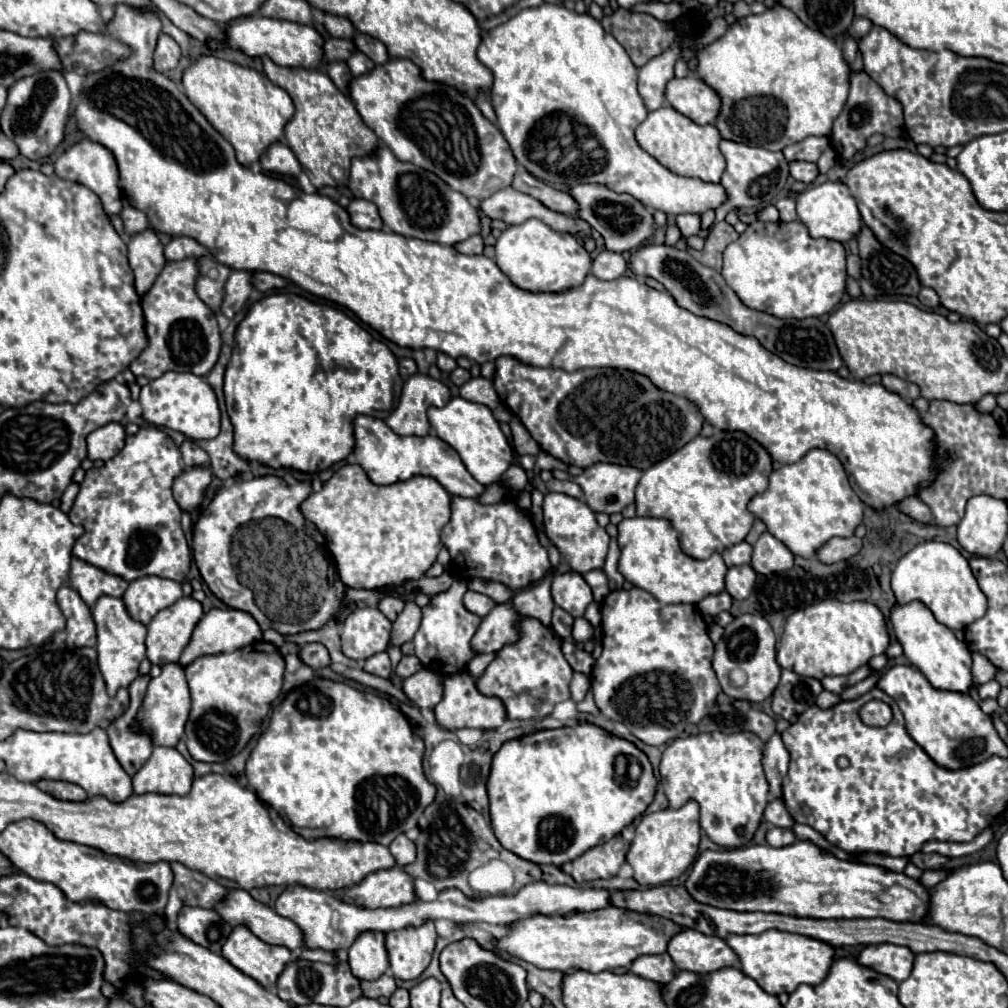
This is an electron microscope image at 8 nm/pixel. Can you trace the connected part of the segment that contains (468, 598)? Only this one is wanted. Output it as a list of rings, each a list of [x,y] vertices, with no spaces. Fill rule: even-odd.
[[[467,591],[467,593],[465,593],[463,603],[465,603],[465,607],[467,607],[471,613],[475,613],[475,615],[479,615],[479,617],[485,617],[485,615],[493,609],[493,605],[495,605],[495,601],[493,601],[491,597],[481,595],[481,593],[473,593],[473,591]]]

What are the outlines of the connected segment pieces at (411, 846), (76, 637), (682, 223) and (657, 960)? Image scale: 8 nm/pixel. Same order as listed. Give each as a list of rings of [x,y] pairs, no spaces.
[[[399,835],[391,845],[389,845],[395,861],[399,867],[405,867],[415,861],[415,843],[409,841],[405,835]]]
[[[63,585],[57,591],[57,603],[67,619],[67,645],[71,647],[95,647],[97,633],[95,633],[95,621],[91,615],[89,605],[79,597],[75,589],[69,585]]]
[[[677,215],[675,223],[677,223],[677,227],[679,227],[679,231],[681,231],[685,241],[689,237],[697,235],[699,229],[701,229],[701,217],[699,215]]]
[[[667,953],[665,955],[643,955],[633,961],[631,971],[639,977],[665,985],[669,983],[669,979],[675,977],[675,963]]]

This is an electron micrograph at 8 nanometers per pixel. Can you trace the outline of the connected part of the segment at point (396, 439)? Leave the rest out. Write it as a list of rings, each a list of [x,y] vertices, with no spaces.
[[[357,415],[353,425],[355,425],[353,459],[367,471],[373,483],[391,485],[391,483],[407,481],[413,475],[429,475],[437,479],[451,495],[457,495],[457,497],[477,499],[479,495],[485,493],[485,487],[469,475],[457,451],[453,451],[453,447],[449,447],[439,437],[435,435],[401,437],[401,435],[395,435],[381,419],[373,419],[367,415]]]

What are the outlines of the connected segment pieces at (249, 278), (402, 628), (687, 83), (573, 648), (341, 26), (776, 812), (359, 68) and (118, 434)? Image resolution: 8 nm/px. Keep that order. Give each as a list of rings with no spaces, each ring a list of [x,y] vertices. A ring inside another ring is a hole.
[[[231,271],[225,283],[225,299],[221,305],[221,313],[233,319],[239,311],[245,309],[251,291],[253,291],[253,275],[249,271]]]
[[[413,601],[405,603],[403,613],[397,617],[397,621],[393,623],[393,633],[391,633],[391,643],[393,645],[403,645],[407,641],[413,639],[413,635],[419,629],[421,623],[421,607]]]
[[[693,73],[683,79],[671,79],[667,83],[665,99],[673,109],[681,111],[685,117],[699,125],[715,123],[721,111],[719,93]]]
[[[561,639],[561,651],[563,651],[563,655],[565,655],[565,659],[567,659],[567,663],[571,665],[573,671],[591,675],[593,663],[595,663],[595,659],[591,657],[591,653],[587,653],[587,651],[579,649],[575,643],[563,641],[563,639]]]
[[[325,13],[325,21],[323,21],[325,29],[333,35],[333,37],[341,37],[341,39],[347,39],[355,33],[355,27],[351,25],[349,19],[345,17],[337,17],[337,15],[331,15],[331,13]]]
[[[773,799],[773,801],[767,805],[767,809],[765,809],[765,819],[767,819],[771,825],[775,825],[775,827],[787,827],[787,829],[791,829],[793,823],[795,823],[793,817],[791,817],[791,813],[787,811],[783,799]]]
[[[357,51],[357,53],[353,53],[353,55],[349,57],[347,65],[349,65],[349,69],[351,69],[353,77],[363,75],[363,73],[367,73],[367,71],[371,71],[371,69],[375,67],[375,63],[373,63],[367,55],[363,55],[363,53],[359,53],[359,51]]]
[[[109,423],[87,435],[87,457],[91,461],[107,461],[125,445],[125,429],[119,423]]]

